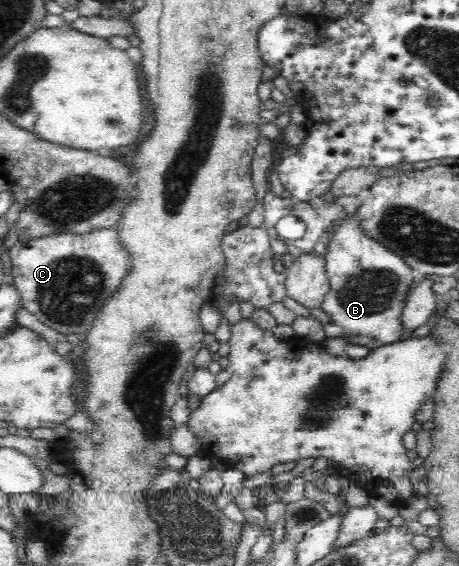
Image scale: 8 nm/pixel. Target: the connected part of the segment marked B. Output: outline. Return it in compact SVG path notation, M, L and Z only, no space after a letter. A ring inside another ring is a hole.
M358 209L346 213L339 223L331 225L331 242L325 253L325 273L330 288L321 308L331 317L332 323L343 328L342 336L325 338L320 343L333 356L347 357L345 347L348 345L362 345L374 350L381 345L399 341L399 337L405 333L401 314L406 297L412 285L415 285L412 267L364 233L360 227Z

